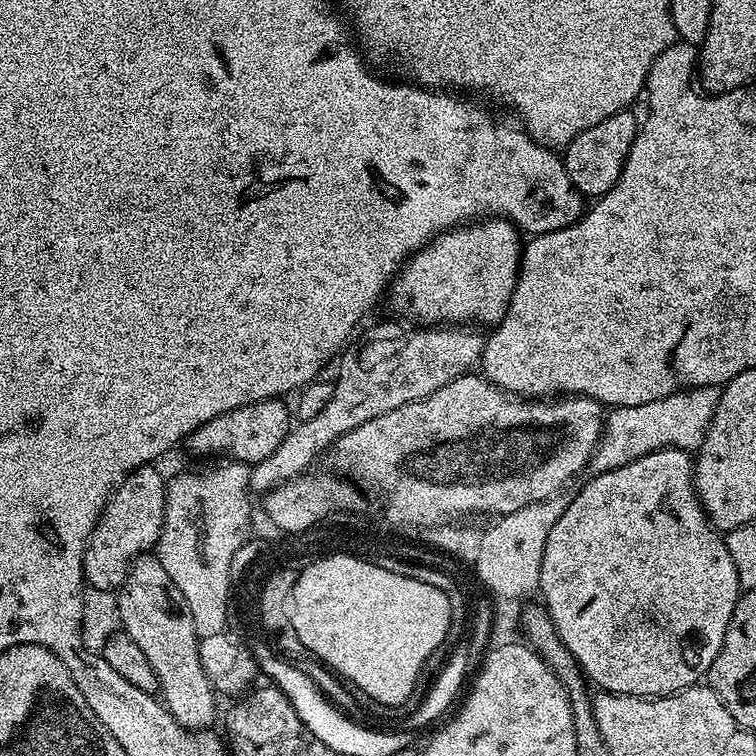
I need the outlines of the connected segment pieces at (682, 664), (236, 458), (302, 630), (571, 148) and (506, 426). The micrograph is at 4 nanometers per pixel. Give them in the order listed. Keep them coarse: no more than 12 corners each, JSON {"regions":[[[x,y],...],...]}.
{"regions":[[[663,448],[554,522],[538,592],[605,692],[699,685],[742,589]],[[263,400],[188,436],[196,456],[249,466],[286,438],[290,408]],[[322,558],[293,588],[299,647],[407,698],[449,639],[434,586]],[[635,111],[582,130],[563,149],[585,198],[612,189],[634,146]],[[465,374],[330,449],[391,520],[499,518],[589,467],[589,396]]]}

